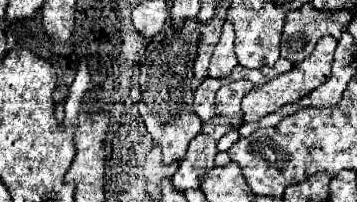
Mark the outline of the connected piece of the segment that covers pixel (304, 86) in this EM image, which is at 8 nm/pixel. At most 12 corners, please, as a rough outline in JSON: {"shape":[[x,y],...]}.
{"shape":[[335,37],[243,97],[245,121],[299,101],[331,77]]}

